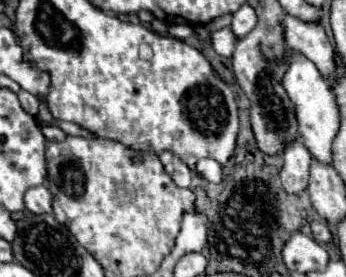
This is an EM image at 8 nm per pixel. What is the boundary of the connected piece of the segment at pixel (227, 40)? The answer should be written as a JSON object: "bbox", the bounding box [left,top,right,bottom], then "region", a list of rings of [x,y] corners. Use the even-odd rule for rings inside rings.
{"bbox":[208,27,236,57],"region":[[[224,27],[224,29],[218,29],[218,31],[210,31],[208,39],[210,39],[212,49],[218,55],[222,55],[222,57],[230,57],[232,55],[234,45],[236,45],[236,35],[232,33],[230,27]]]}

